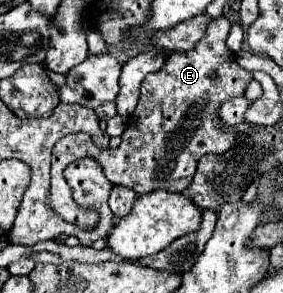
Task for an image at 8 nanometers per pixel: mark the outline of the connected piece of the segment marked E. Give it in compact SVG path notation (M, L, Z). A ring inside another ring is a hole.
M220 16L208 24L206 36L196 44L192 52L172 52L158 72L148 74L140 86L140 100L128 128L122 134L118 148L99 149L88 134L76 132L64 136L52 150L52 208L70 224L78 228L95 228L99 214L93 208L82 208L74 202L72 190L64 180L64 168L80 158L94 158L106 178L114 186L126 186L136 194L148 194L152 190L184 192L196 172L196 162L204 154L226 152L236 142L236 132L224 132L218 124L216 108L222 102L242 96L252 80L252 72L238 66L234 54L226 46L230 22Z

